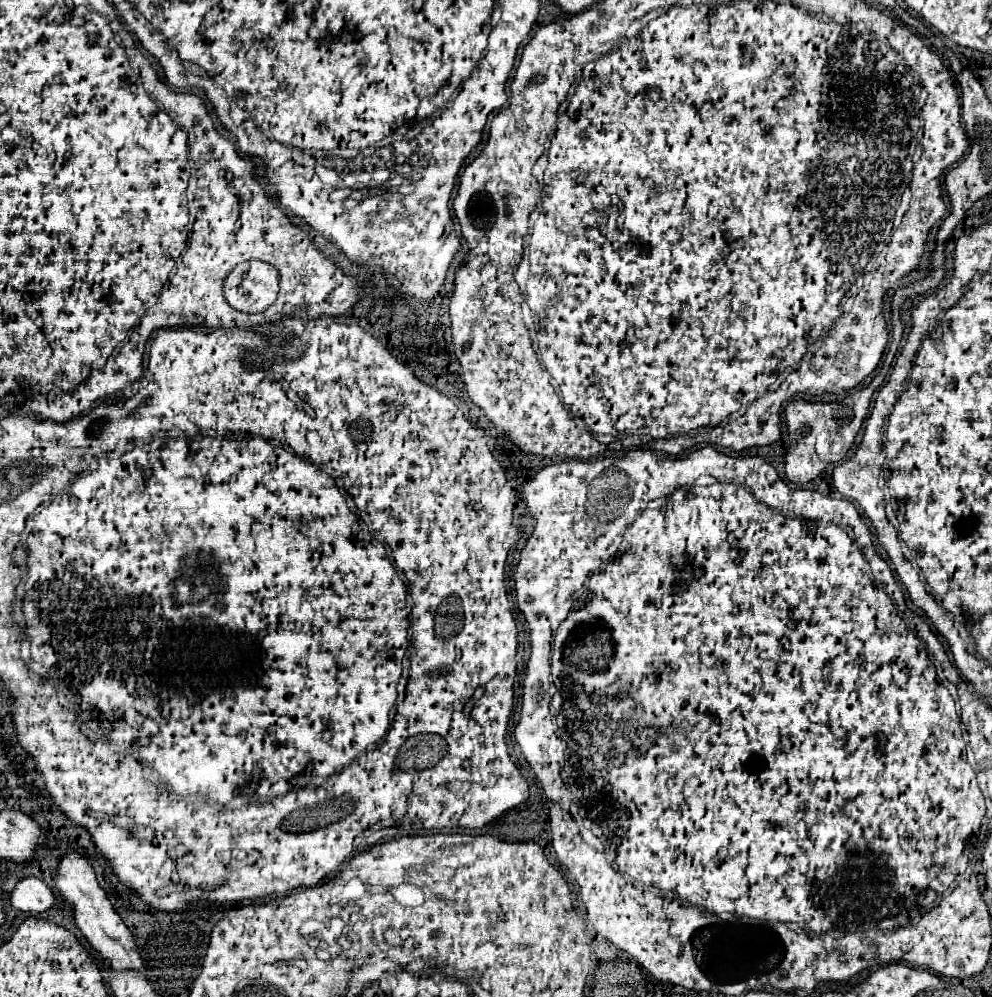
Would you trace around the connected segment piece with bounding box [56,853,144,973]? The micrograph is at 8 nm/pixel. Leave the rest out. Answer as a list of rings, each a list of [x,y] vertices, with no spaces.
[[[68,853],[60,861],[58,875],[56,875],[56,887],[64,895],[64,899],[74,905],[76,925],[80,927],[80,931],[84,933],[88,943],[94,947],[94,951],[98,951],[112,965],[112,969],[116,969],[116,971],[128,969],[128,971],[144,973],[144,969],[140,969],[140,949],[134,941],[134,935],[122,923],[120,915],[112,909],[106,891],[98,885],[94,871],[84,857],[80,857],[76,853]]]

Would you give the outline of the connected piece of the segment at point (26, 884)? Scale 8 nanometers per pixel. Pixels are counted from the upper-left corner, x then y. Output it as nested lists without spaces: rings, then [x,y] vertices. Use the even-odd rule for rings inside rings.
[[[28,877],[16,885],[16,889],[10,895],[10,903],[14,909],[26,915],[40,915],[54,907],[56,895],[44,881]]]

